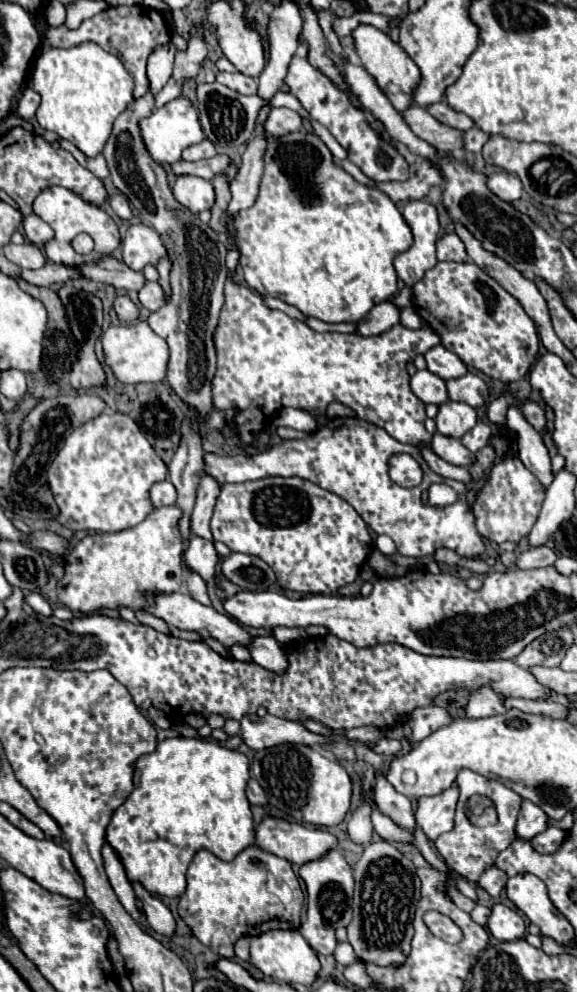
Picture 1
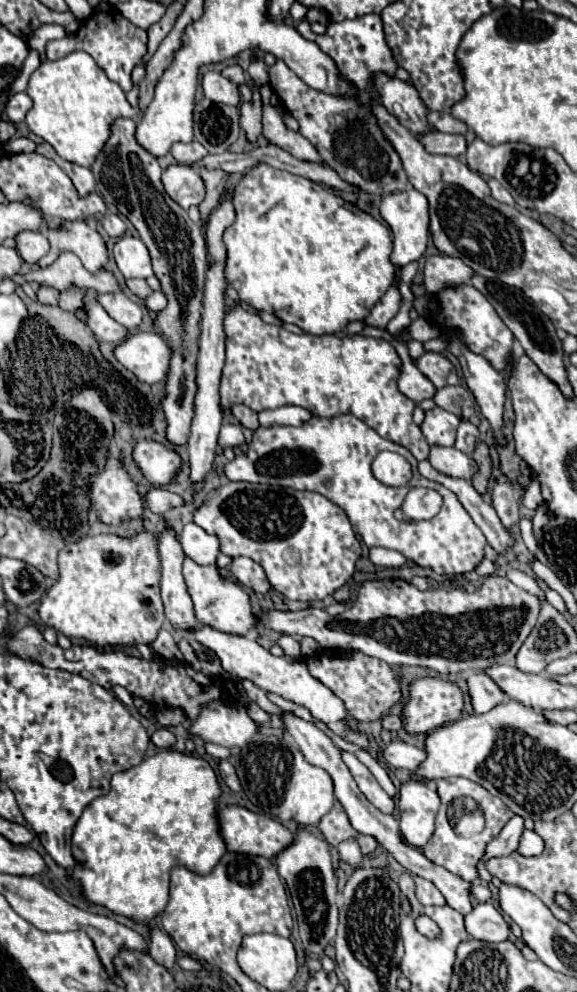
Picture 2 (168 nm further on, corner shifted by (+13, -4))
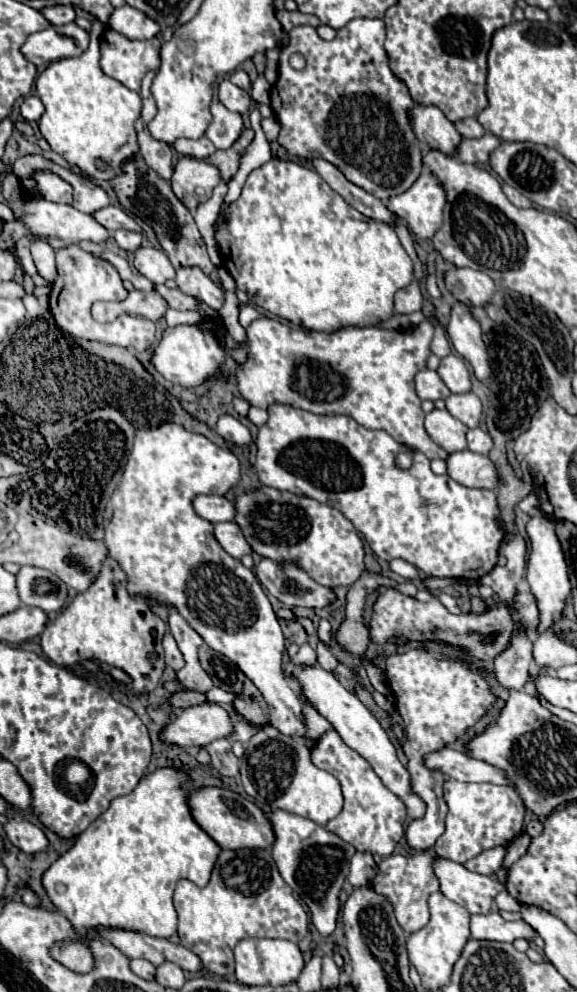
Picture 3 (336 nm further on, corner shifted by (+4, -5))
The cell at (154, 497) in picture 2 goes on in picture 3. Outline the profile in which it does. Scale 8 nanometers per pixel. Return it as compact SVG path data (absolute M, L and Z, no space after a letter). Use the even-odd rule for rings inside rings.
M198 494L192 500L196 514L208 522L230 522L234 518L234 504L224 496Z

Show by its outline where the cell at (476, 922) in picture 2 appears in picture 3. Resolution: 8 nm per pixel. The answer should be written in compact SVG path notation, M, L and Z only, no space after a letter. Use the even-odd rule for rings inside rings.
M488 912L472 916L470 932L476 940L496 940L496 942L514 942L516 938L530 940L534 930L524 922L506 922L498 912Z

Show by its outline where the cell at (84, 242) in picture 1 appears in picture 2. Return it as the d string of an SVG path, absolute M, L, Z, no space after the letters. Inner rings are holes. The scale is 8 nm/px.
M19 233L19 237L15 237L15 241L17 241L17 253L29 265L37 265L37 261L49 249L49 241L43 233Z

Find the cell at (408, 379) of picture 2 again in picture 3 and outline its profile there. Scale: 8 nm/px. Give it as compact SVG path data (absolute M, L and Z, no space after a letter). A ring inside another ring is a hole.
M422 370L414 378L416 382L416 394L420 400L438 400L438 398L448 398L450 390L446 384L440 380L440 376L434 370Z

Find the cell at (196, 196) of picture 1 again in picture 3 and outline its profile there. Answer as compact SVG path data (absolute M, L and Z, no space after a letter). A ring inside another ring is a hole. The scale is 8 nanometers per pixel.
M180 158L172 174L172 190L180 202L194 212L198 204L212 196L214 186L220 182L218 168L196 158Z

